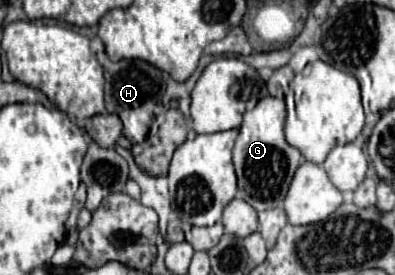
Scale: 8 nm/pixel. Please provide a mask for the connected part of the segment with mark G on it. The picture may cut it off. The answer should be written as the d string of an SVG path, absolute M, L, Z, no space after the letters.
M267 95L255 105L255 109L243 115L243 123L239 127L239 137L233 147L233 165L239 181L237 197L247 201L255 211L283 205L283 197L287 195L291 177L301 163L301 153L285 141L285 117L285 101Z

